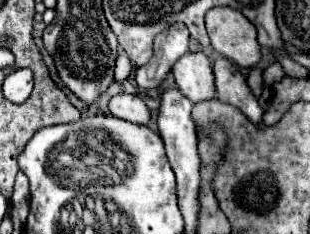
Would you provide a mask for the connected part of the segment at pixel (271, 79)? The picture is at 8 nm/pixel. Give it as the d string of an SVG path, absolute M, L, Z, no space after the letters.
M274 63L272 65L272 68L268 67L263 72L263 82L268 86L272 86L275 82L280 81L285 76L285 72L281 72L282 67L279 63Z

